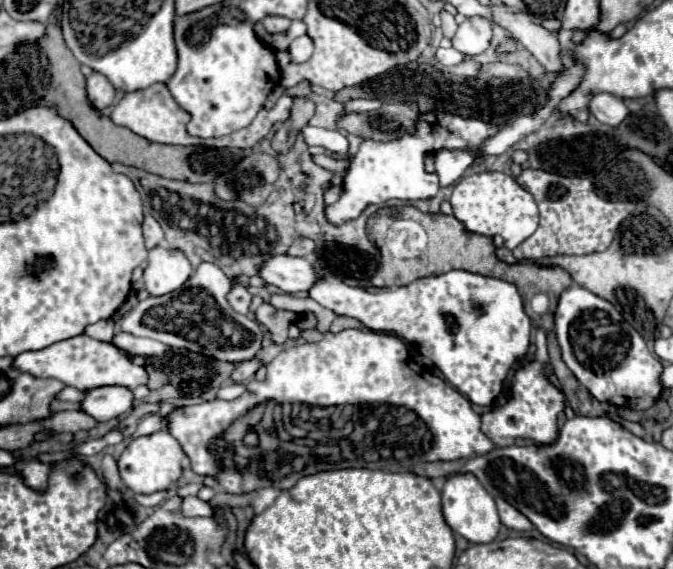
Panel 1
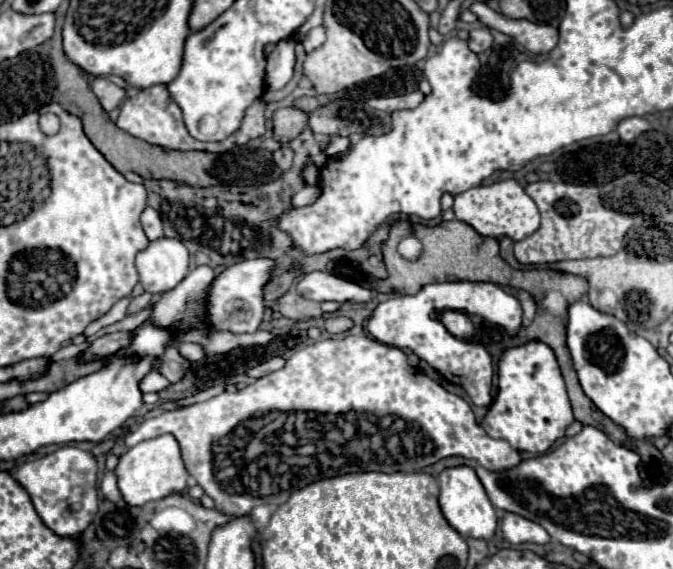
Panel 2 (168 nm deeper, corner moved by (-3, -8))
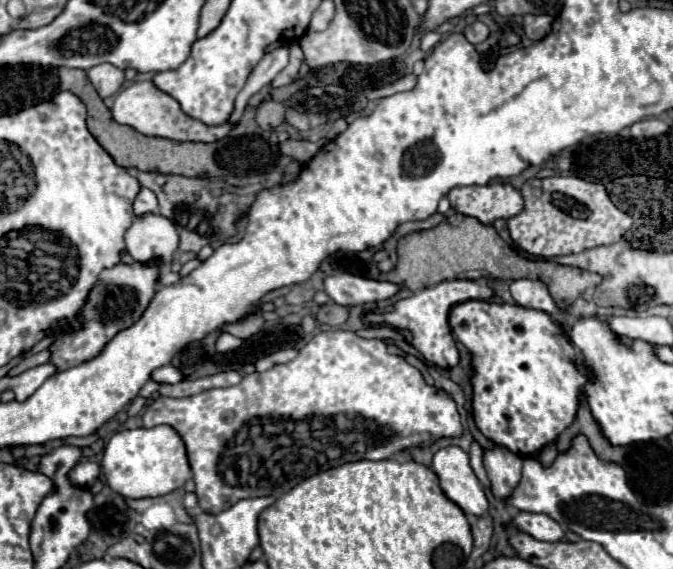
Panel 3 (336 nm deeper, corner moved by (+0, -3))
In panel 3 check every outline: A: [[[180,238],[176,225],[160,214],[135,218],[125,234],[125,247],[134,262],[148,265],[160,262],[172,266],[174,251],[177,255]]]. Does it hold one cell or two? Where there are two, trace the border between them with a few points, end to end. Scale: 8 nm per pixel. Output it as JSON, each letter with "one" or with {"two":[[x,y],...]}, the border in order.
{"A":"one"}

